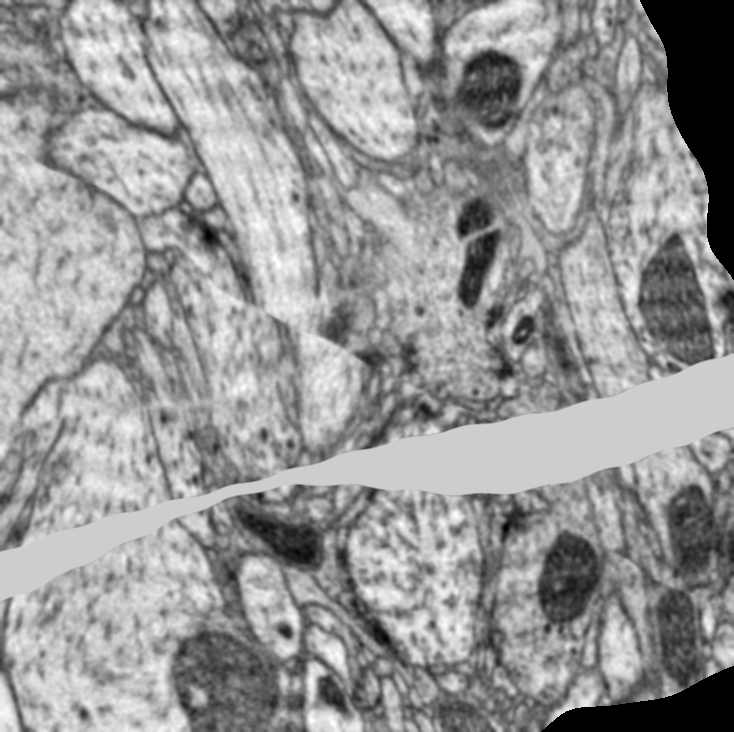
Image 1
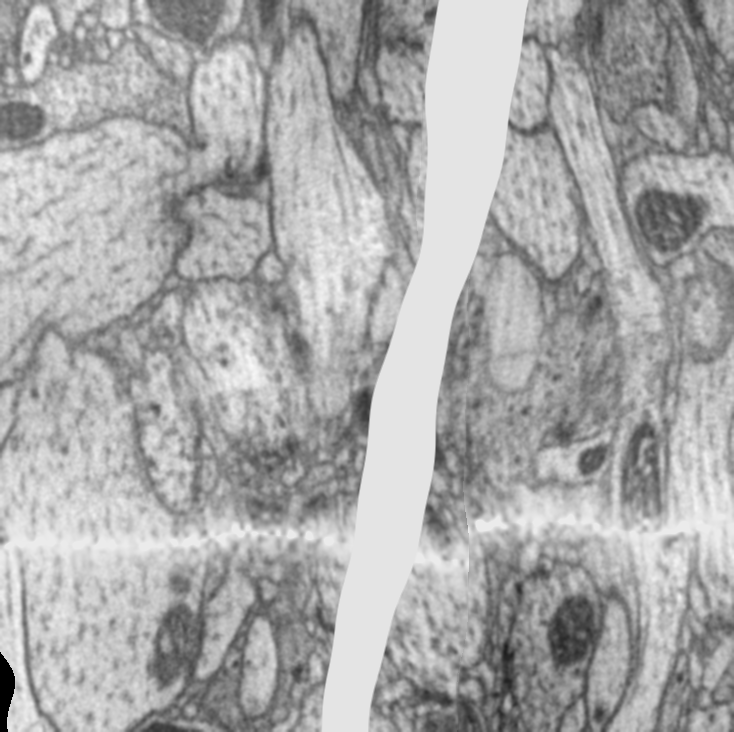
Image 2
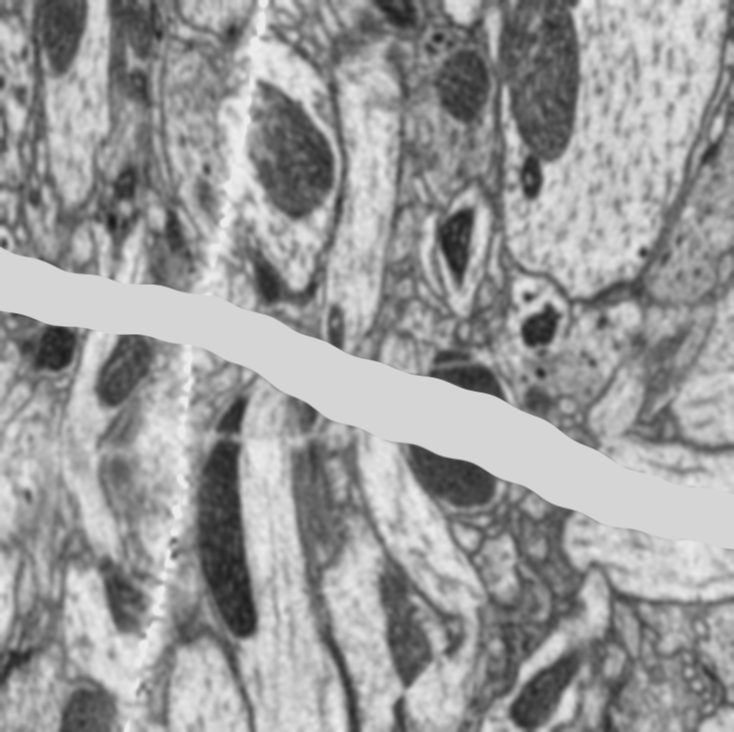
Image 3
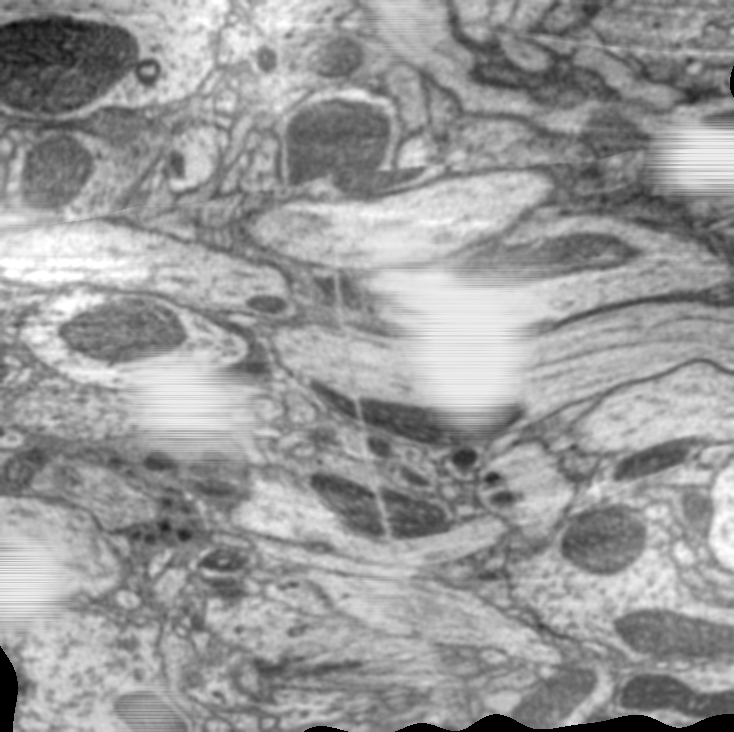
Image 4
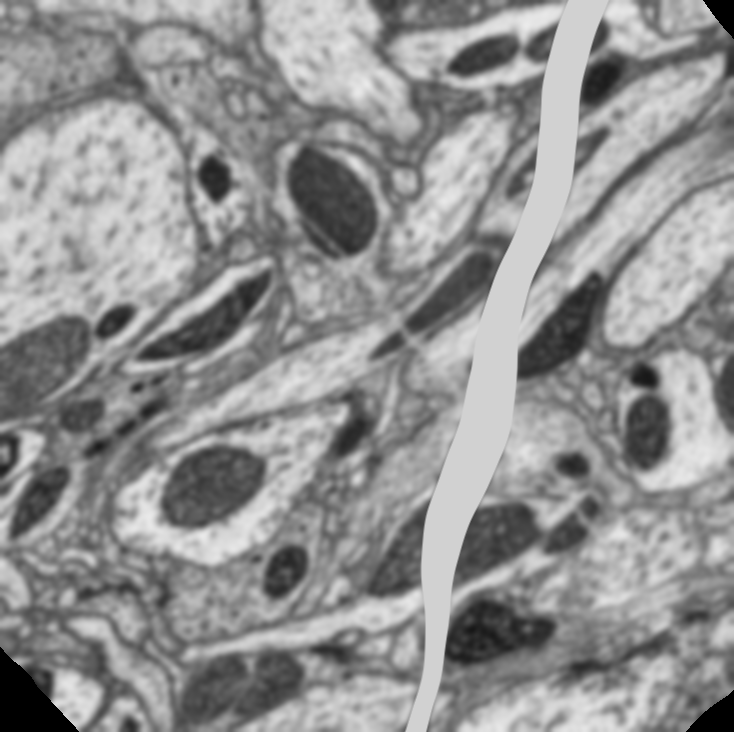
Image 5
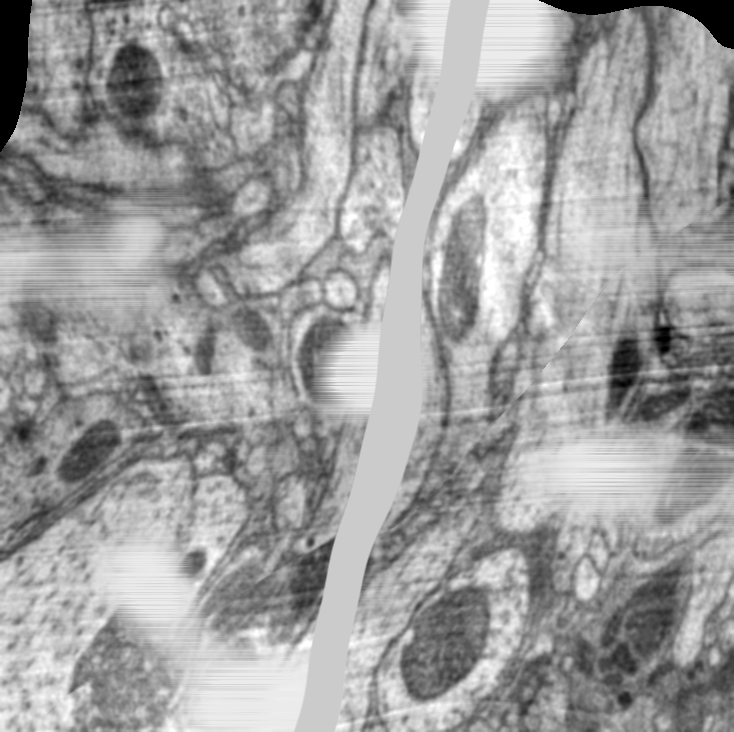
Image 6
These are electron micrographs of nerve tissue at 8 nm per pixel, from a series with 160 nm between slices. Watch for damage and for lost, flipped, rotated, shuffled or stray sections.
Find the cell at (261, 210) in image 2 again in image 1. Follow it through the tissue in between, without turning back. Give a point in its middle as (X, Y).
(129, 169)

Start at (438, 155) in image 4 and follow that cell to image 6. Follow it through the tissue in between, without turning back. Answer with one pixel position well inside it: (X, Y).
(341, 291)

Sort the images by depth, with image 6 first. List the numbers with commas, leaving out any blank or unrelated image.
6, 4, 3, 5, 1, 2

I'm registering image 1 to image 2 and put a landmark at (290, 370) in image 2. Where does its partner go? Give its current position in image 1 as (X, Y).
(281, 353)

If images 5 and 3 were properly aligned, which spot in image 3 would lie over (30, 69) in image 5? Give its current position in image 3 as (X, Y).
(713, 215)

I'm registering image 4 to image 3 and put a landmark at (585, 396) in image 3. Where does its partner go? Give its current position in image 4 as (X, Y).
(338, 15)

